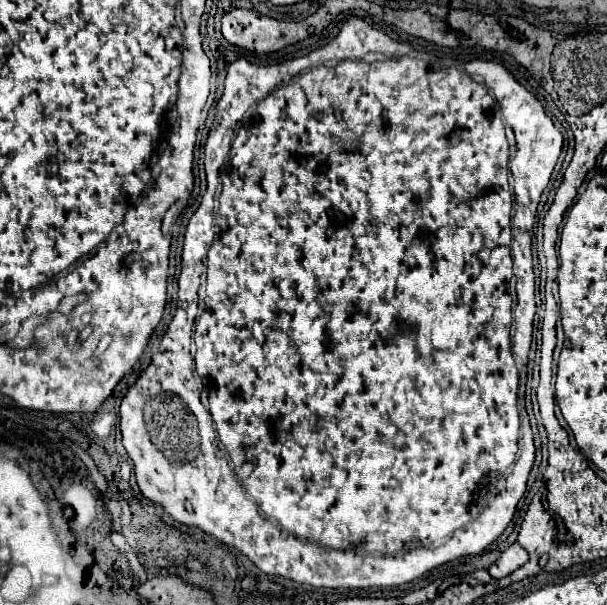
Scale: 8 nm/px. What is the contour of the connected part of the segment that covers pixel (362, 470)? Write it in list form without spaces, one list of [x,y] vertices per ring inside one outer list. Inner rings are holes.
[[[351,16],[343,24],[341,32],[327,46],[317,48],[317,50],[313,50],[307,56],[303,56],[303,58],[286,60],[281,62],[281,64],[267,64],[267,66],[253,64],[247,58],[237,58],[235,62],[229,64],[227,78],[225,78],[225,90],[223,90],[223,96],[217,102],[218,122],[211,128],[209,138],[207,138],[205,144],[206,191],[202,196],[198,209],[195,210],[195,214],[191,216],[191,220],[187,224],[187,230],[185,230],[177,312],[175,312],[175,316],[173,316],[173,320],[171,320],[171,324],[167,328],[167,334],[161,340],[159,352],[153,356],[151,364],[141,372],[137,382],[127,390],[127,394],[121,400],[121,410],[119,410],[121,426],[119,428],[121,428],[121,434],[123,434],[123,446],[125,446],[127,454],[135,462],[135,476],[137,476],[139,488],[141,488],[145,498],[149,498],[155,504],[161,504],[165,508],[165,512],[171,514],[177,522],[183,522],[187,526],[197,526],[203,532],[223,540],[225,544],[235,546],[239,552],[249,556],[255,562],[255,566],[261,568],[265,574],[279,574],[279,576],[291,578],[291,580],[295,580],[299,584],[311,584],[315,588],[373,588],[373,586],[387,588],[387,586],[401,586],[405,582],[411,582],[411,580],[423,576],[431,568],[437,568],[437,566],[441,566],[445,562],[451,562],[451,560],[455,560],[459,556],[477,556],[477,554],[481,554],[509,526],[509,522],[511,522],[511,518],[515,514],[517,502],[525,494],[527,478],[529,478],[529,472],[531,472],[535,461],[533,432],[531,432],[529,418],[527,418],[525,409],[527,360],[529,346],[531,346],[533,318],[535,318],[535,274],[533,264],[531,264],[531,236],[534,235],[535,212],[537,212],[537,206],[539,206],[539,198],[541,198],[543,190],[547,188],[549,178],[551,178],[555,164],[559,160],[561,146],[563,146],[563,136],[555,128],[551,118],[545,114],[541,102],[525,86],[521,86],[511,76],[511,72],[505,66],[501,66],[501,64],[491,60],[465,62],[462,66],[464,71],[470,76],[469,78],[465,72],[453,68],[453,59],[446,58],[446,67],[444,67],[444,61],[435,57],[435,70],[433,70],[431,62],[425,60],[423,55],[423,52],[413,49],[409,44],[391,40],[387,34],[383,34],[383,31],[371,28],[365,20],[361,20],[357,16]],[[219,446],[225,446],[229,450],[229,456],[231,456],[231,462],[233,462],[232,470],[229,468],[225,450],[221,450],[222,448]]]

